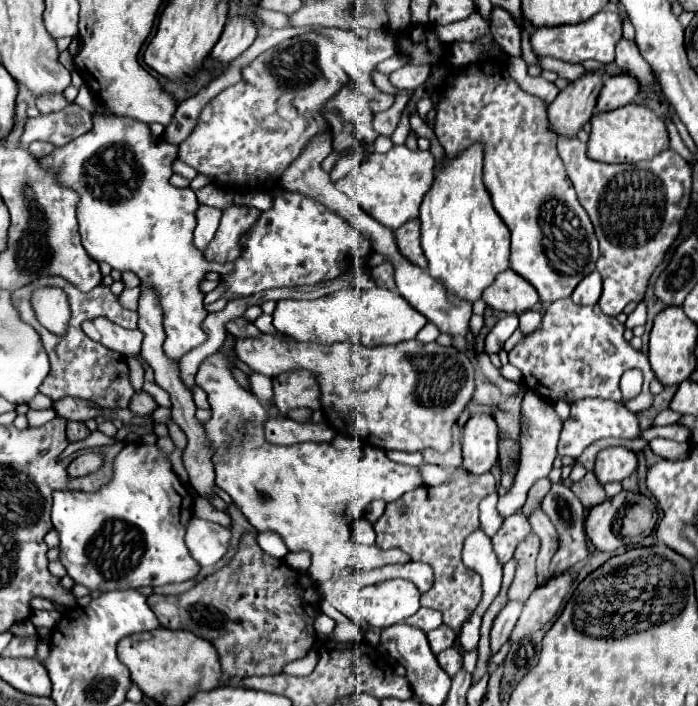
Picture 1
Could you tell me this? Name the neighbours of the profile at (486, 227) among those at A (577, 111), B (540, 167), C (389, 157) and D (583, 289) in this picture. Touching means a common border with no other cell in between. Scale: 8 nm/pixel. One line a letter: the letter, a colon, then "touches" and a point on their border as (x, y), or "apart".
A: apart
B: touches (488, 193)
C: touches (423, 194)
D: apart

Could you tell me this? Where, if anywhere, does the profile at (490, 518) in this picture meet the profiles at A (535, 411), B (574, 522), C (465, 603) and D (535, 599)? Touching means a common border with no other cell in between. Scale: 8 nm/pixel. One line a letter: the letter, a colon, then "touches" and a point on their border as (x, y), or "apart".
A: touches (496, 508)
B: apart
C: touches (479, 503)
D: apart

